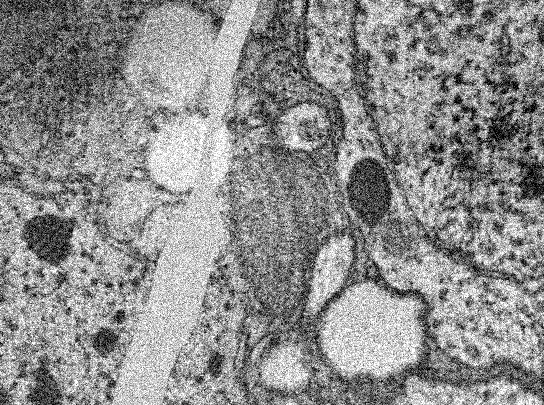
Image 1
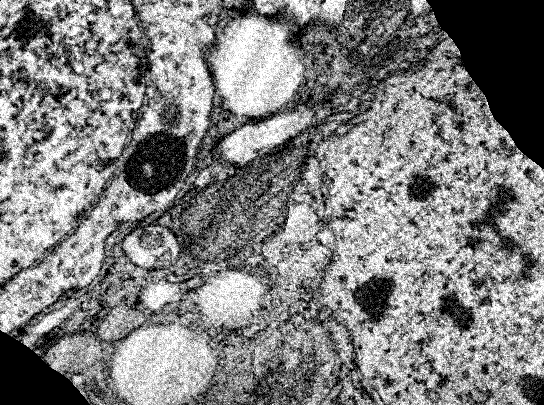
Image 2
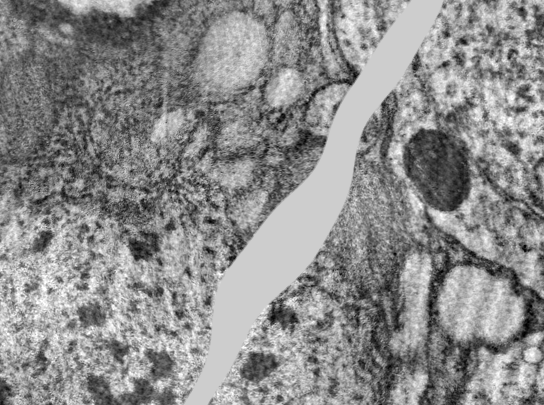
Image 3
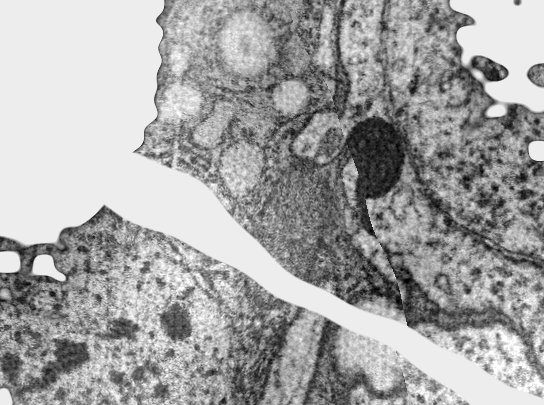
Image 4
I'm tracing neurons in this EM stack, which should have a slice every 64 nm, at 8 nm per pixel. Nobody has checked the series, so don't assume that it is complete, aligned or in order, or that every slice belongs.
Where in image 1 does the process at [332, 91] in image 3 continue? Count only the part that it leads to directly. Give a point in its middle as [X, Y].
[304, 128]

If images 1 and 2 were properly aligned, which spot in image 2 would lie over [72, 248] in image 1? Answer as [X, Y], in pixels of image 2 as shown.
[368, 271]

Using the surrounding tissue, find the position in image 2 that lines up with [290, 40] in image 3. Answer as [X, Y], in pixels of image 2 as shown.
[119, 318]

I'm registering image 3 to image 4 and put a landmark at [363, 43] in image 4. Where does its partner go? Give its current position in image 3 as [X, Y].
[364, 44]

